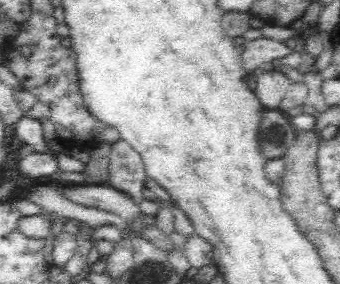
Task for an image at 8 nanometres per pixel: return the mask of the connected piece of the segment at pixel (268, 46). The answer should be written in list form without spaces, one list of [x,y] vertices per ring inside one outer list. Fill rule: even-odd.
[[[267,34],[244,44],[245,50],[241,53],[242,65],[249,73],[257,73],[258,68],[278,58],[285,58],[293,52],[281,41],[270,39]]]

